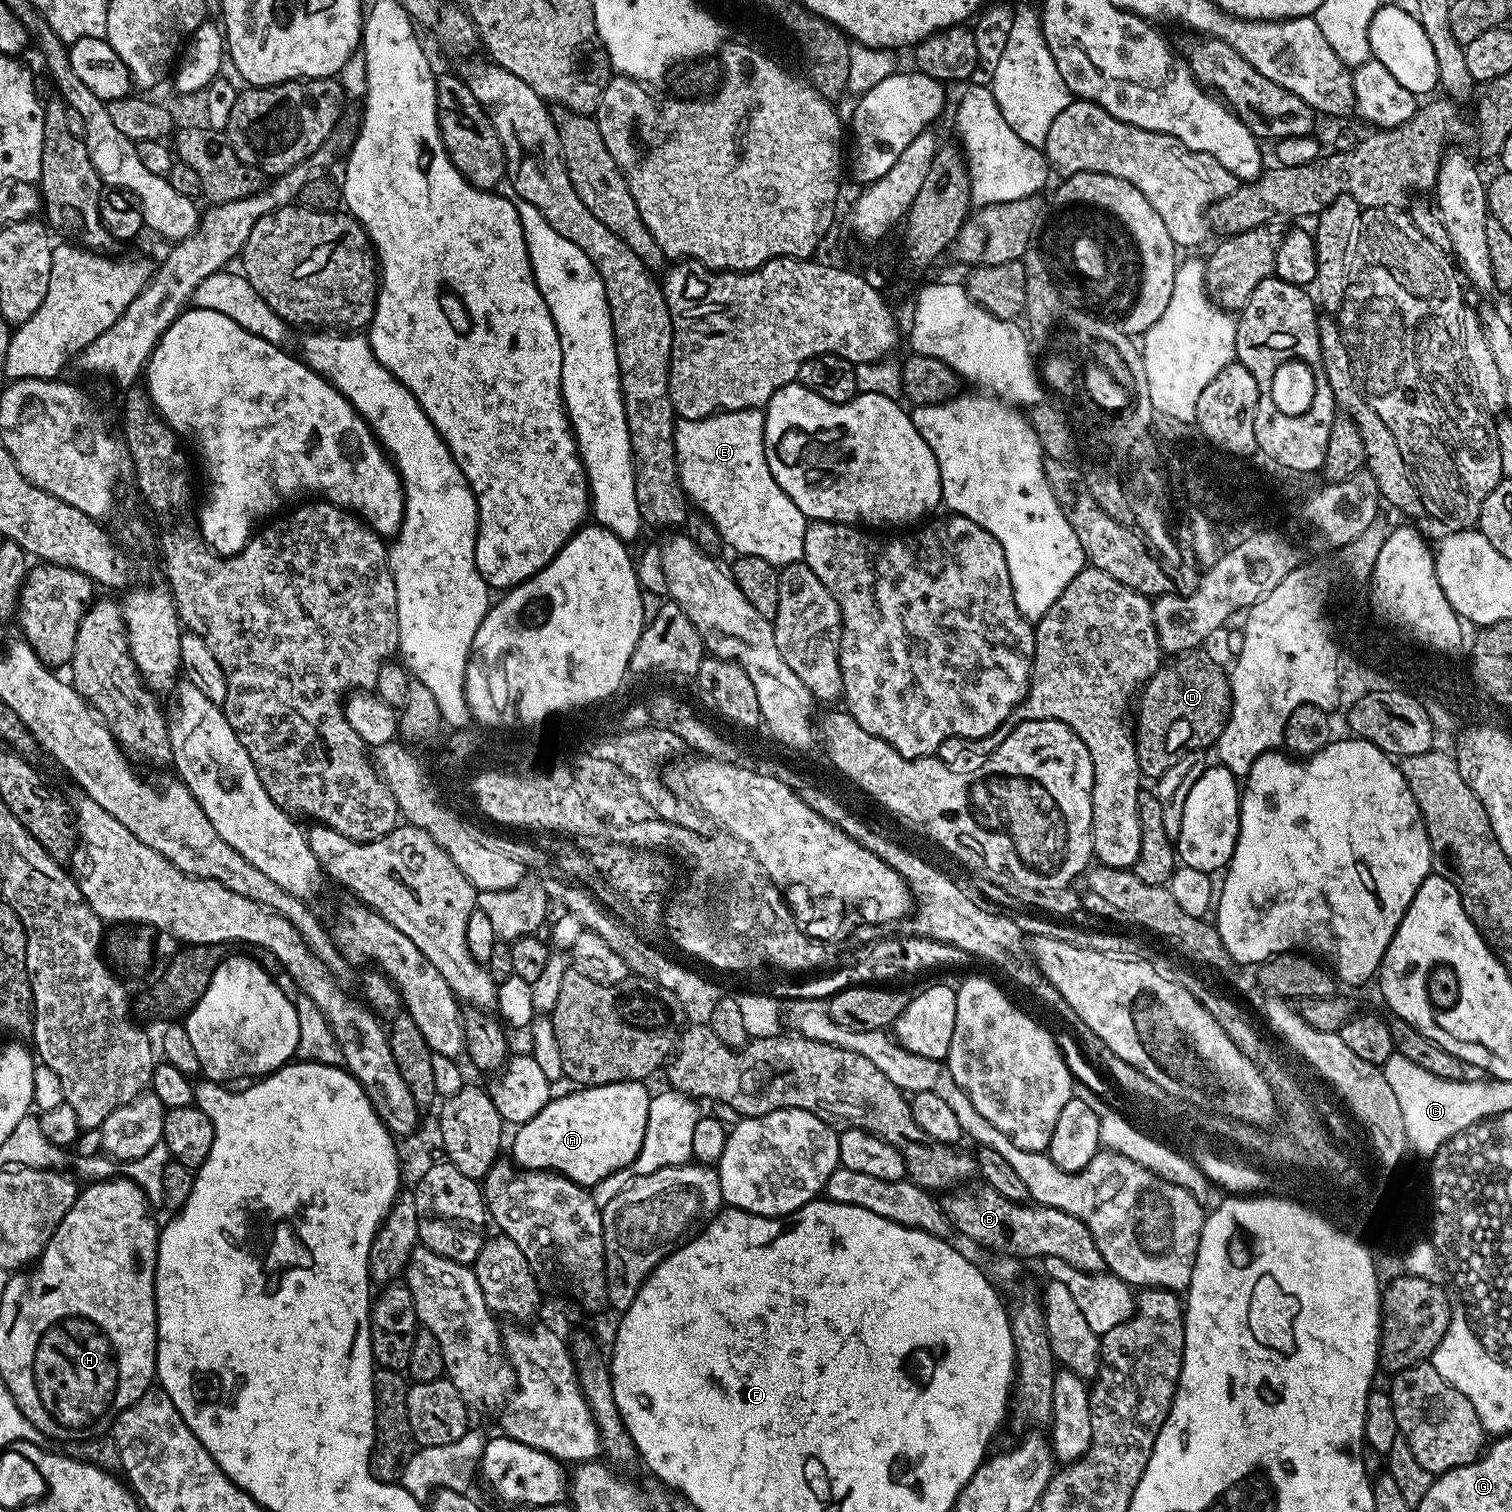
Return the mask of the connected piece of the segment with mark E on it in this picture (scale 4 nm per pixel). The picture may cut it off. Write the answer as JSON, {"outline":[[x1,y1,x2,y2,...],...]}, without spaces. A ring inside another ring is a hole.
{"outline":[[747,408,746,410,738,410,737,412,716,412,713,416,707,416,701,420,677,419,674,446,676,447,676,465,678,466,678,474,680,475,680,485,684,488,685,496,694,505,695,511,699,515,705,516,710,522,714,522,718,534,723,538,725,545,729,549,733,548,733,553,741,556,766,558,766,562,777,566,785,566,803,561,804,539,806,538,806,530,810,521,807,516,802,514,802,510,798,510,798,506,794,506,794,502,784,493,782,486,778,486,778,482,766,462,766,450,764,449,764,412,761,409]]}

